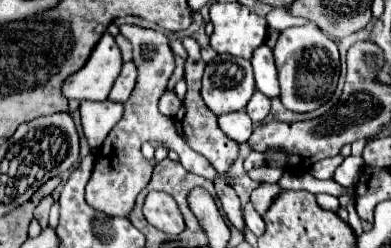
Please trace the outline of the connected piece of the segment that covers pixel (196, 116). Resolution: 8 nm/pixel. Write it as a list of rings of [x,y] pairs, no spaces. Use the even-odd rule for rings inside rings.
[[[184,38],[182,40],[184,48],[188,50],[188,60],[186,60],[186,84],[188,84],[188,92],[186,98],[182,102],[182,110],[184,110],[184,118],[180,120],[182,126],[182,138],[186,140],[186,144],[196,150],[198,154],[202,154],[212,164],[215,170],[223,175],[227,173],[237,159],[239,154],[239,144],[234,140],[230,140],[220,128],[218,128],[218,118],[208,110],[208,106],[204,106],[204,100],[200,98],[200,82],[202,82],[202,72],[206,62],[200,56],[200,46],[194,38]]]

